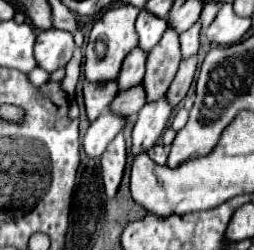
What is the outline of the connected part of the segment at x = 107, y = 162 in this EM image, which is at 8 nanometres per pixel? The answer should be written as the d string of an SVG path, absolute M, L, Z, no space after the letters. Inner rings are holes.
M118 134L106 148L106 152L100 158L100 166L102 166L102 182L104 182L104 190L106 194L112 198L120 186L122 180L122 172L124 172L124 164L126 164L126 144L124 144L124 136Z

